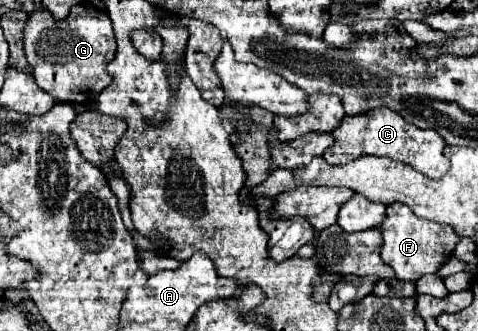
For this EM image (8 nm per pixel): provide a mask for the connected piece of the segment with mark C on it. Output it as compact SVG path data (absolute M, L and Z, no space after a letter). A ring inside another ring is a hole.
M377 108L369 110L365 114L365 138L363 138L363 154L365 156L389 156L393 160L399 160L403 164L413 166L427 178L439 178L445 176L449 170L449 160L443 156L445 140L435 130L421 130L413 124L405 122L397 112L391 112L389 108Z

